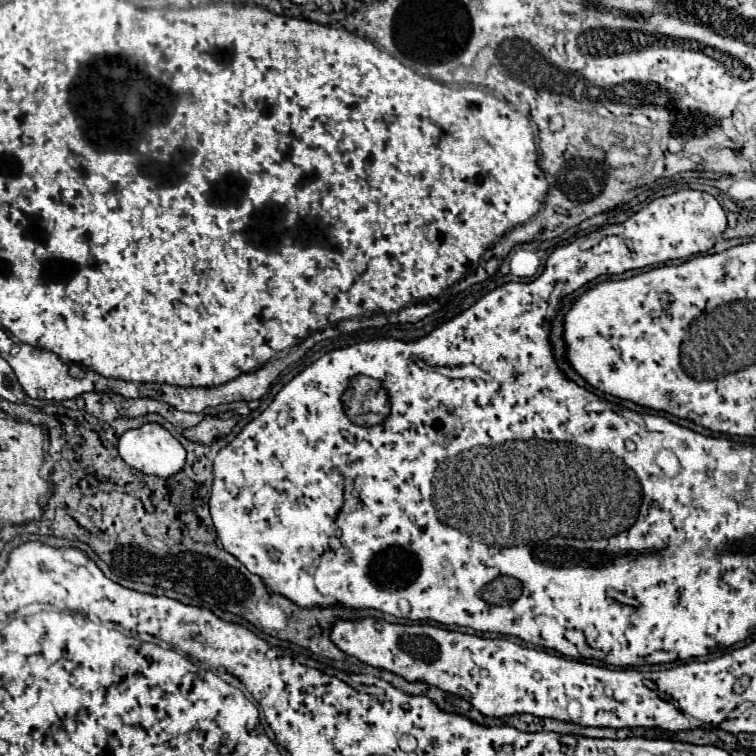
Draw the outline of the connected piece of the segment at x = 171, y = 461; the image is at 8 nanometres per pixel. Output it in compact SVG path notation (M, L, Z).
M148 422L140 428L134 428L134 430L128 430L126 434L122 434L118 450L120 450L122 460L128 466L132 466L144 474L154 474L160 478L174 476L176 472L180 472L184 468L184 462L186 462L186 450L182 448L182 444L158 422Z

